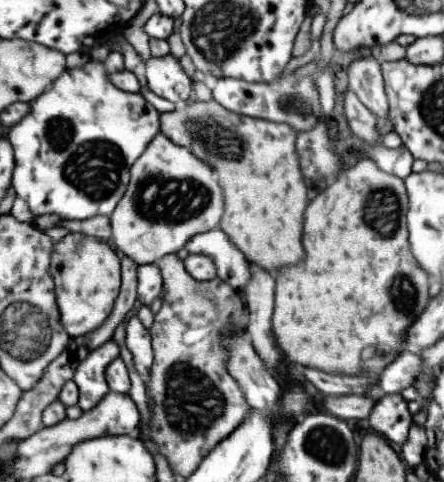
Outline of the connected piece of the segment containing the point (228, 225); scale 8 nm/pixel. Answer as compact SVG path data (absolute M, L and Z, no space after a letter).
M215 97L208 101L199 101L191 104L180 104L179 107L171 112L163 113L163 131L166 136L171 137L176 144L183 147L188 147L199 156L200 159L206 160L208 164L215 169L217 176L224 189L227 197L227 210L223 217L222 229L229 233L231 240L247 255L250 262L260 265L262 269L266 269L266 273L276 271L278 267L286 265L286 263L298 263L304 259L304 249L302 249L302 221L304 221L304 209L306 209L306 199L308 199L308 187L302 179L302 163L300 163L298 155L298 133L292 128L290 123L276 123L271 120L250 117L242 115L235 111L230 111L223 103L220 103Z

